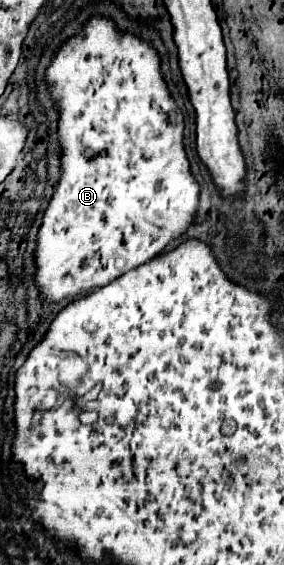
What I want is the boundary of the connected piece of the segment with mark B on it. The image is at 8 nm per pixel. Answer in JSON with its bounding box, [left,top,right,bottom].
[36,16,200,302]

